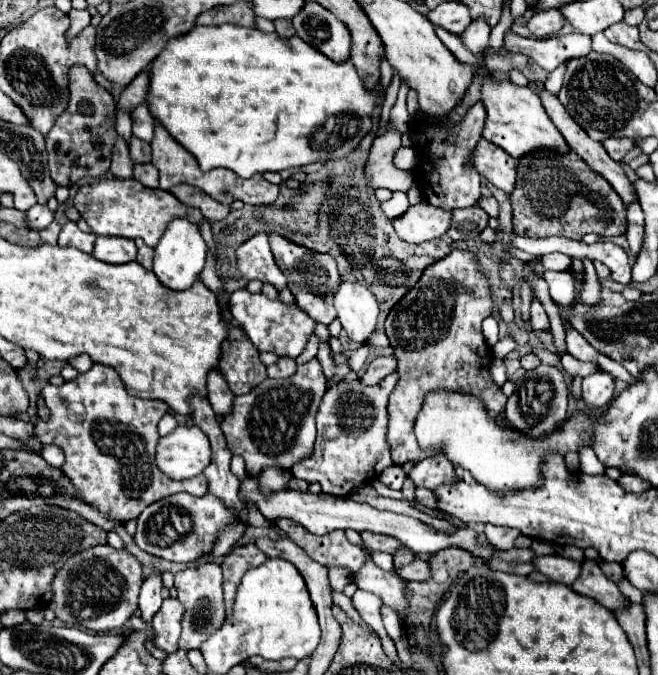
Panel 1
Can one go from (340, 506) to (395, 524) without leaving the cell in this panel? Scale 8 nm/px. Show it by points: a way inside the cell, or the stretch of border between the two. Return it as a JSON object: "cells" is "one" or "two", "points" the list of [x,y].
{"cells":"one","points":[[368,515]]}

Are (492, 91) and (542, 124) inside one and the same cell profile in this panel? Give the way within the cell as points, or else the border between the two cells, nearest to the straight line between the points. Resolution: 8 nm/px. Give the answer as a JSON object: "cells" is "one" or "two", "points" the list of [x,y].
{"cells":"one","points":[[524,110]]}

